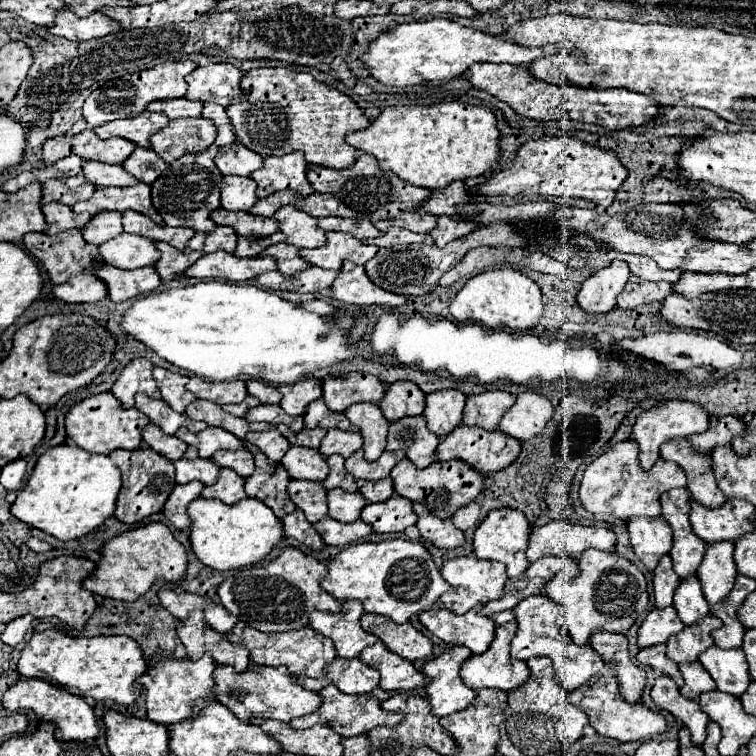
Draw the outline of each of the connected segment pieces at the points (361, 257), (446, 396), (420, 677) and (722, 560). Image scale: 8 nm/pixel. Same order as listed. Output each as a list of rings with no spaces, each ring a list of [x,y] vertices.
[[[327,231],[325,235],[327,235],[325,247],[301,249],[301,257],[305,257],[305,261],[309,261],[311,265],[325,267],[325,269],[341,269],[343,261],[365,265],[379,251],[379,247],[367,245],[361,239],[351,237],[349,233]]]
[[[443,389],[427,395],[427,407],[423,417],[427,419],[427,427],[437,435],[445,437],[463,421],[467,397],[457,389]]]
[[[381,641],[369,645],[359,659],[381,673],[379,687],[385,691],[413,691],[429,683],[425,673],[417,671],[411,661],[391,653]]]
[[[723,541],[721,545],[709,545],[705,551],[705,561],[697,569],[697,577],[703,585],[703,595],[711,609],[725,601],[735,585],[737,567],[733,549],[735,547],[729,541]]]

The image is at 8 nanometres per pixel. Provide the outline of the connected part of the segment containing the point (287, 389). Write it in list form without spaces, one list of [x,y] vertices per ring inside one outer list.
[[[303,379],[293,385],[279,385],[277,387],[283,395],[281,407],[287,415],[303,415],[309,403],[317,401],[321,397],[321,381],[319,379]]]

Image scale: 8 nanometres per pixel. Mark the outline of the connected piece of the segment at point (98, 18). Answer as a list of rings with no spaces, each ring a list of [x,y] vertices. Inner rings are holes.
[[[61,9],[61,13],[57,13],[57,21],[53,23],[53,27],[45,29],[51,35],[59,35],[69,41],[87,41],[93,37],[117,33],[121,27],[117,25],[117,21],[99,11],[91,13],[89,17],[75,17],[75,13],[71,13],[69,9]]]

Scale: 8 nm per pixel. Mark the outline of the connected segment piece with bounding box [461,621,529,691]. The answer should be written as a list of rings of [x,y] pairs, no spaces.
[[[515,621],[499,625],[497,631],[495,631],[495,639],[489,645],[489,649],[483,655],[471,655],[463,663],[461,677],[463,677],[463,681],[465,681],[465,685],[469,689],[479,691],[479,689],[491,687],[491,689],[501,689],[501,691],[513,691],[513,689],[521,687],[521,683],[525,683],[529,679],[529,667],[527,667],[527,663],[519,661],[519,659],[513,659],[509,655],[509,643],[511,643],[515,631],[517,631],[517,623]]]

